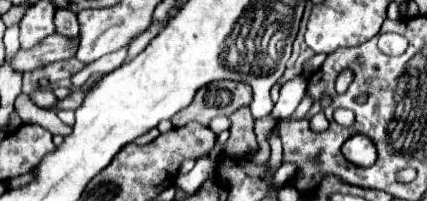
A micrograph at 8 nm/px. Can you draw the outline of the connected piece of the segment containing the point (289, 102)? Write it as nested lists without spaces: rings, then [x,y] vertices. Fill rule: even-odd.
[[[296,76],[281,86],[279,99],[271,112],[275,120],[287,118],[293,114],[304,97],[307,87],[305,80],[301,76]]]

